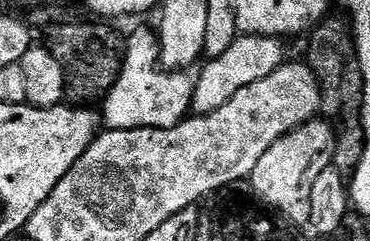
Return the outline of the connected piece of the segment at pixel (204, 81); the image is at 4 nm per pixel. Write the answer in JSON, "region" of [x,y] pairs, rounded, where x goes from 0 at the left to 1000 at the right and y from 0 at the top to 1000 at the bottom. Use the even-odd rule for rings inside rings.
{"region":[[[643,145],[605,228],[559,249],[546,307],[532,307],[524,344],[522,465],[543,477],[584,461],[605,444],[605,427],[616,427],[616,411],[638,394],[638,378],[670,361],[670,344],[703,344],[703,328],[724,328],[735,295],[746,295],[768,266],[762,187],[765,174],[746,154]]]}

